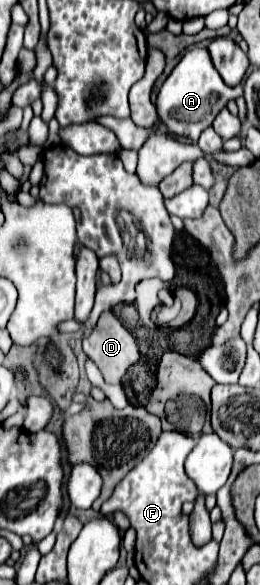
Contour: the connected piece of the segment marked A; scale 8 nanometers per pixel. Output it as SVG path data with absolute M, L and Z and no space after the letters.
M189 49L159 89L157 103L155 103L157 119L171 133L185 135L185 137L197 141L201 131L213 123L213 119L227 105L227 101L237 99L241 95L243 95L243 87L227 87L223 83L223 79L211 65L207 49Z

